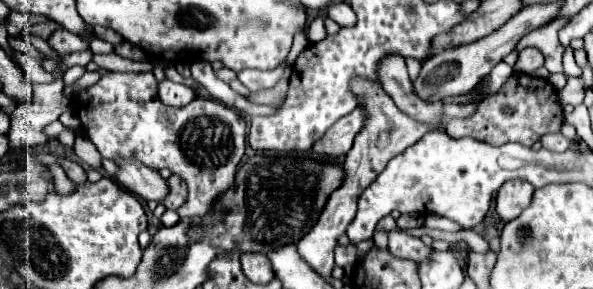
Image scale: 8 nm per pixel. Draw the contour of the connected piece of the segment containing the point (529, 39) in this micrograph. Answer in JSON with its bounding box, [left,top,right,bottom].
[516,17,570,73]

